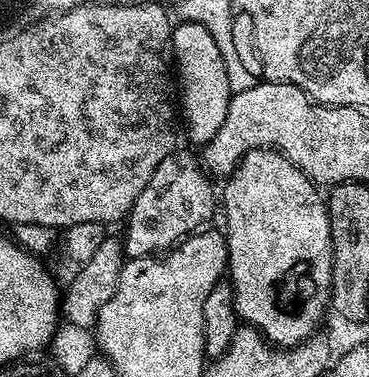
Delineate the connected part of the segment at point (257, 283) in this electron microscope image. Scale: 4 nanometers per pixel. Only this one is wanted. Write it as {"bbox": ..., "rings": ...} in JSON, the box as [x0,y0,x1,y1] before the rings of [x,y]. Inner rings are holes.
{"bbox":[220,147,332,349],"rings":[[[261,147],[260,149],[252,149],[247,153],[241,161],[238,163],[238,167],[231,173],[230,176],[225,180],[226,188],[220,191],[220,211],[226,214],[226,227],[224,226],[224,234],[226,237],[226,262],[228,264],[228,281],[234,287],[234,304],[236,305],[236,313],[238,314],[239,320],[247,327],[253,327],[255,331],[259,331],[262,334],[262,338],[266,340],[267,343],[279,348],[279,349],[289,349],[292,347],[297,347],[300,343],[305,343],[307,339],[311,338],[315,334],[314,331],[322,323],[322,318],[325,317],[326,311],[328,315],[328,308],[330,307],[330,290],[332,289],[332,233],[330,232],[330,209],[327,200],[324,198],[320,192],[319,184],[315,183],[314,180],[308,178],[304,172],[299,169],[296,165],[292,165],[292,161],[288,161],[288,157],[284,157],[282,152],[273,151],[270,147]]]}

